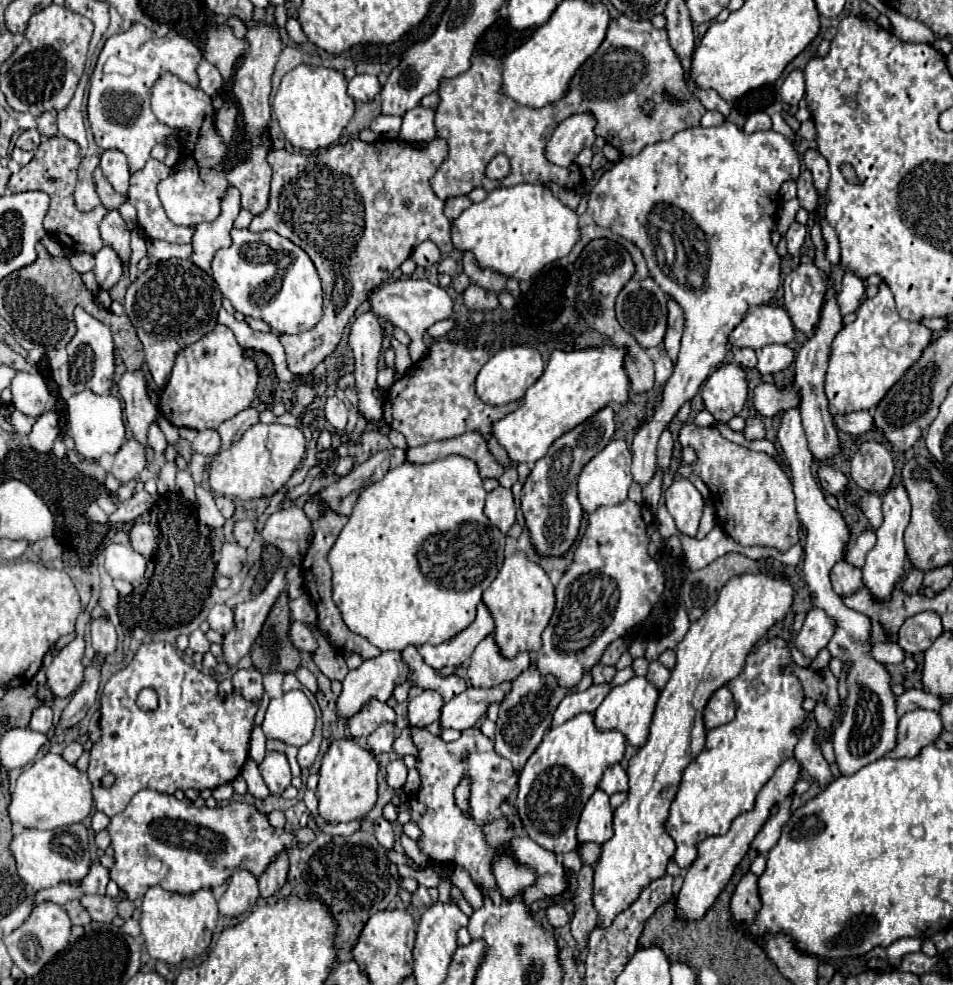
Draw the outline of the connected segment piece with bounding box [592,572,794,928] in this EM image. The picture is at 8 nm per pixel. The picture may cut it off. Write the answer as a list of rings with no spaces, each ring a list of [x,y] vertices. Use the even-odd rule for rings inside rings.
[[[762,572],[762,574],[744,574],[738,578],[732,578],[720,594],[716,604],[702,614],[700,620],[690,624],[688,634],[676,648],[676,666],[672,670],[672,676],[664,690],[660,692],[660,698],[656,702],[656,712],[650,724],[650,734],[648,742],[638,748],[638,752],[630,758],[628,762],[628,778],[630,778],[630,788],[626,792],[626,800],[614,810],[614,836],[602,844],[600,858],[594,864],[594,892],[592,892],[592,904],[596,908],[598,916],[598,928],[608,928],[612,920],[624,912],[640,892],[654,880],[662,878],[666,874],[666,864],[674,856],[674,842],[664,830],[664,822],[668,818],[668,808],[670,802],[676,794],[676,786],[680,784],[680,774],[692,762],[704,748],[706,740],[706,728],[704,728],[704,708],[710,700],[710,696],[722,688],[726,682],[736,678],[744,666],[744,658],[748,652],[754,648],[754,644],[768,632],[768,628],[784,620],[786,612],[792,606],[792,586],[788,580],[776,578],[774,574]]]

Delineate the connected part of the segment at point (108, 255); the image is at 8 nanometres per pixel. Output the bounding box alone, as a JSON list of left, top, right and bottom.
[94,246,124,290]

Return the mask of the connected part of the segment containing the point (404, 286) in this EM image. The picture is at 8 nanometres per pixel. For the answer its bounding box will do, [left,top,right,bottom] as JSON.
[370,278,454,362]

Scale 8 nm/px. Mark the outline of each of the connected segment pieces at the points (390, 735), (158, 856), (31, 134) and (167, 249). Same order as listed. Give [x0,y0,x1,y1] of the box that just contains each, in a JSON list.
[[368,722,396,754],[106,790,314,900],[16,130,40,152],[146,240,192,260]]

